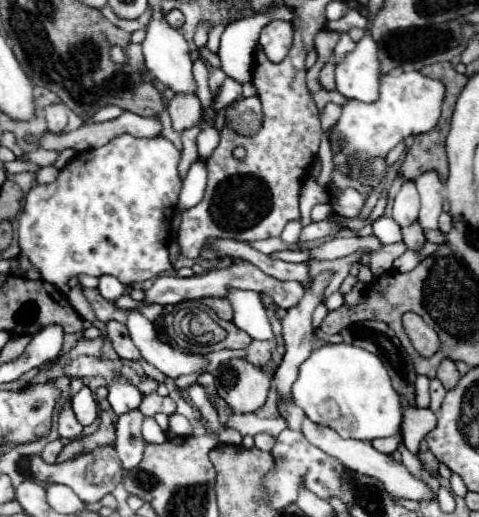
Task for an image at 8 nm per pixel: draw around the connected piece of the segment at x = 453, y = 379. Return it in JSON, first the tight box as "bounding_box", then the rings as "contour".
{"bounding_box":[438,361,460,391],"contour":[[[442,361],[440,367],[438,367],[438,379],[442,381],[442,385],[450,391],[458,385],[460,381],[460,373],[456,369],[456,363],[454,361]]]}

